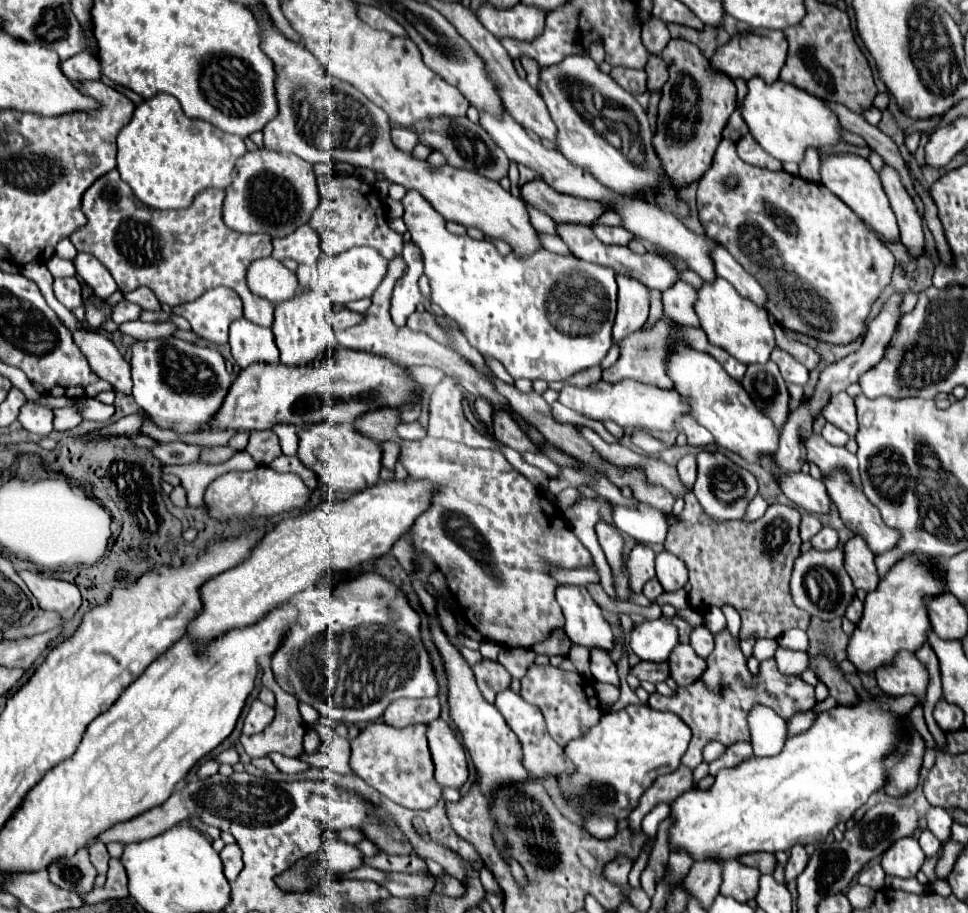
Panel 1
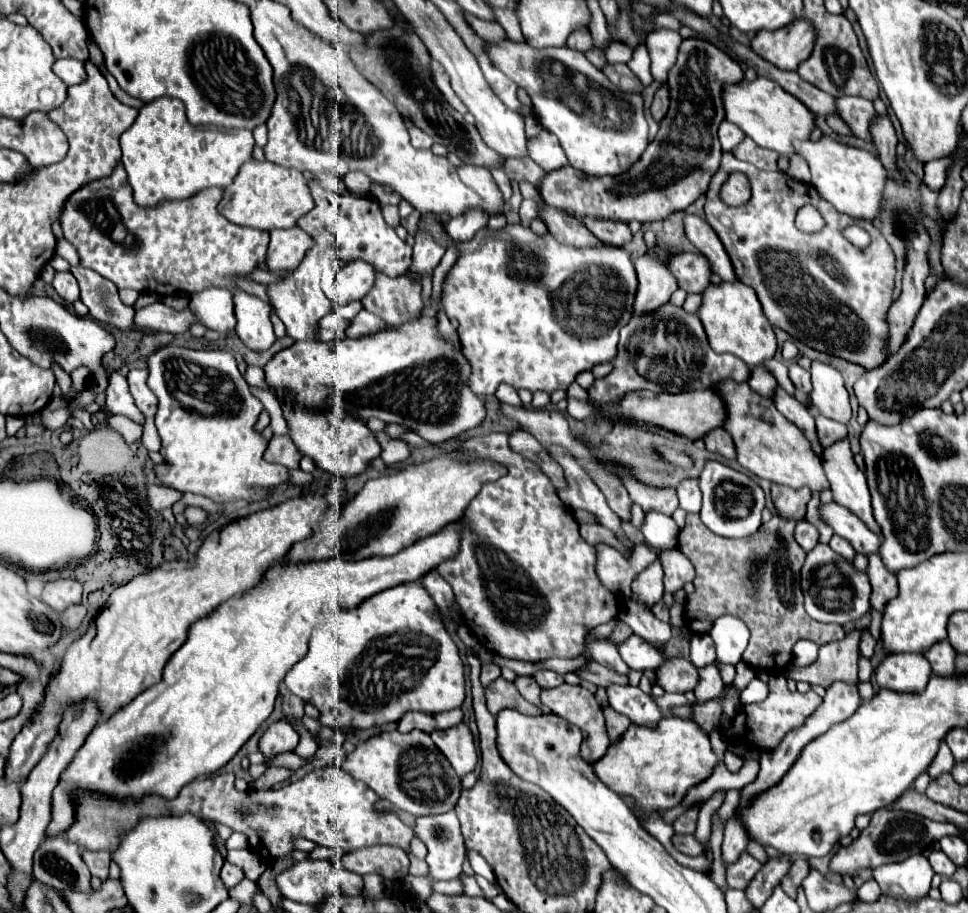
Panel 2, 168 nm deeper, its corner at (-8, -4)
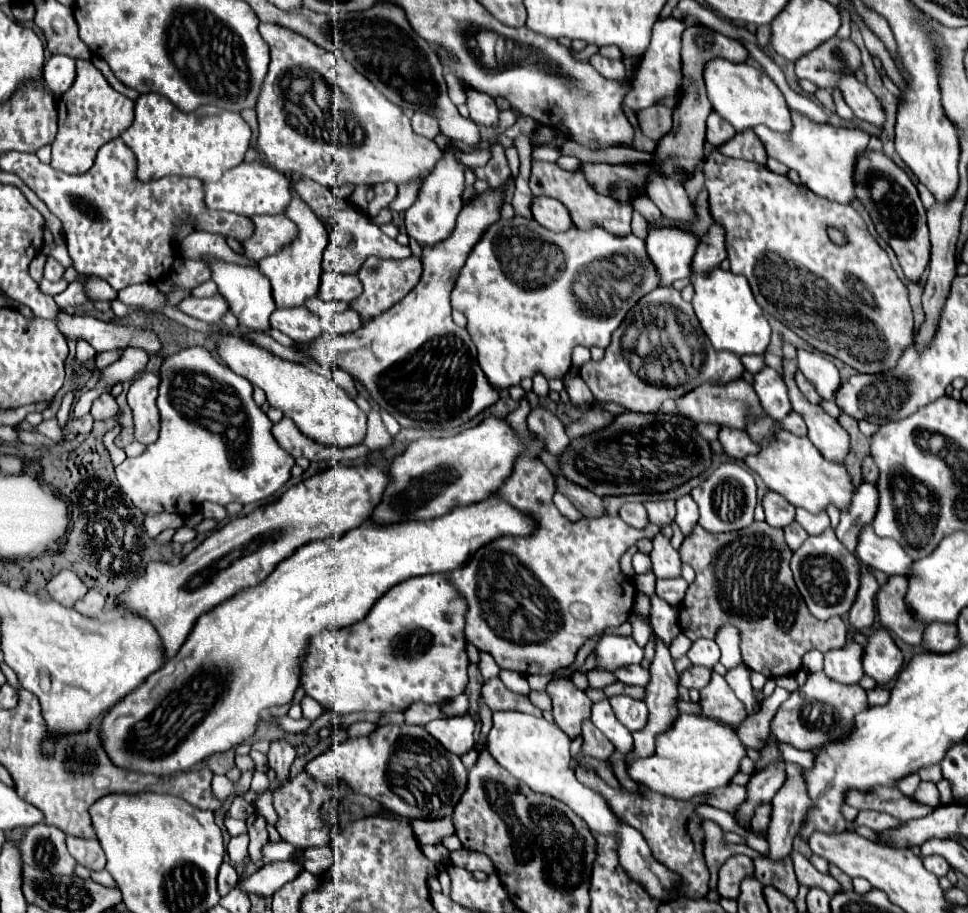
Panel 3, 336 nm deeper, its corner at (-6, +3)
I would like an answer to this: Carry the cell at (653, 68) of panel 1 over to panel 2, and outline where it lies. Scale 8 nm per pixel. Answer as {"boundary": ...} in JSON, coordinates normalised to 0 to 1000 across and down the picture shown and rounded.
{"boundary":[[[682,94],[682,99],[680,99],[678,105],[676,105],[676,112],[674,112],[674,116],[671,116],[671,125],[674,125],[674,129],[676,129],[678,134],[682,134],[682,131],[688,127],[690,116],[692,116],[690,96],[688,96],[688,94]]]}

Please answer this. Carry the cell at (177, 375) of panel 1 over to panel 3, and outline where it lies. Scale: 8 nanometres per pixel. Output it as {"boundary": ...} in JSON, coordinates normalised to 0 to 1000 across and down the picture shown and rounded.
{"boundary":[[[196,380],[196,382],[188,382],[188,384],[180,387],[180,389],[169,391],[167,400],[165,400],[165,424],[163,426],[165,426],[165,433],[163,433],[165,479],[163,479],[163,483],[159,487],[153,487],[147,498],[134,501],[134,503],[130,503],[128,507],[124,507],[120,512],[120,525],[122,525],[122,531],[124,531],[126,540],[128,540],[128,544],[136,547],[138,553],[143,558],[147,558],[151,564],[178,560],[178,562],[186,562],[186,564],[194,566],[194,564],[200,562],[200,555],[205,555],[209,549],[219,549],[219,551],[225,551],[225,553],[233,553],[233,551],[244,549],[244,551],[256,553],[256,551],[269,549],[273,544],[279,544],[281,540],[285,540],[300,525],[300,514],[304,509],[304,503],[291,490],[287,490],[285,481],[281,479],[281,474],[279,474],[281,461],[275,457],[275,452],[260,437],[260,419],[254,417],[252,413],[244,411],[238,402],[233,402],[217,382],[213,382],[213,380]]]}

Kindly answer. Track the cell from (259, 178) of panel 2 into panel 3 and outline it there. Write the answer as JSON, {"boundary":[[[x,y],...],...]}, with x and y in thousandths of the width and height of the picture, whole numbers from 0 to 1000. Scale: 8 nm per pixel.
{"boundary":[[[250,176],[248,181],[240,183],[229,192],[225,198],[217,198],[211,203],[211,220],[217,229],[225,231],[238,231],[246,235],[289,235],[295,233],[295,227],[302,220],[300,211],[300,196],[283,185],[281,181],[275,181],[271,176]]]}

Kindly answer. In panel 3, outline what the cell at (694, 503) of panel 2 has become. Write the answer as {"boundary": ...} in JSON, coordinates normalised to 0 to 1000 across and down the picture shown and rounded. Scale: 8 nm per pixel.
{"boundary":[[[707,542],[707,544],[702,544],[702,547],[698,549],[698,560],[700,560],[700,564],[698,564],[698,573],[702,575],[705,584],[711,586],[711,584],[715,582],[717,573],[721,571],[721,553],[717,551],[715,542]]]}

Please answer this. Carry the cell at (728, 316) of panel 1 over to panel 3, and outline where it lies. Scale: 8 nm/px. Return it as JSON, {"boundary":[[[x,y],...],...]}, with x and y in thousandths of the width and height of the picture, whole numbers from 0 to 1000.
{"boundary":[[[740,292],[740,297],[733,297],[731,303],[717,301],[715,310],[719,317],[715,336],[740,384],[750,382],[758,384],[760,389],[787,389],[791,384],[795,376],[795,356],[783,336],[769,301],[758,301]]]}

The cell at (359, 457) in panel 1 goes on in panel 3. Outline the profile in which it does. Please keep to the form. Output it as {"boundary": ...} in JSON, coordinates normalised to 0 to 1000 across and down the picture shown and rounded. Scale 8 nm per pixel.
{"boundary":[[[221,367],[225,376],[225,389],[229,395],[246,411],[256,415],[260,422],[273,426],[277,441],[283,448],[289,448],[295,457],[300,457],[306,468],[320,479],[322,483],[337,490],[366,490],[376,485],[378,479],[378,455],[370,448],[370,444],[347,422],[345,415],[339,415],[320,402],[310,398],[291,395],[283,391],[275,382],[244,369],[244,367]]]}

